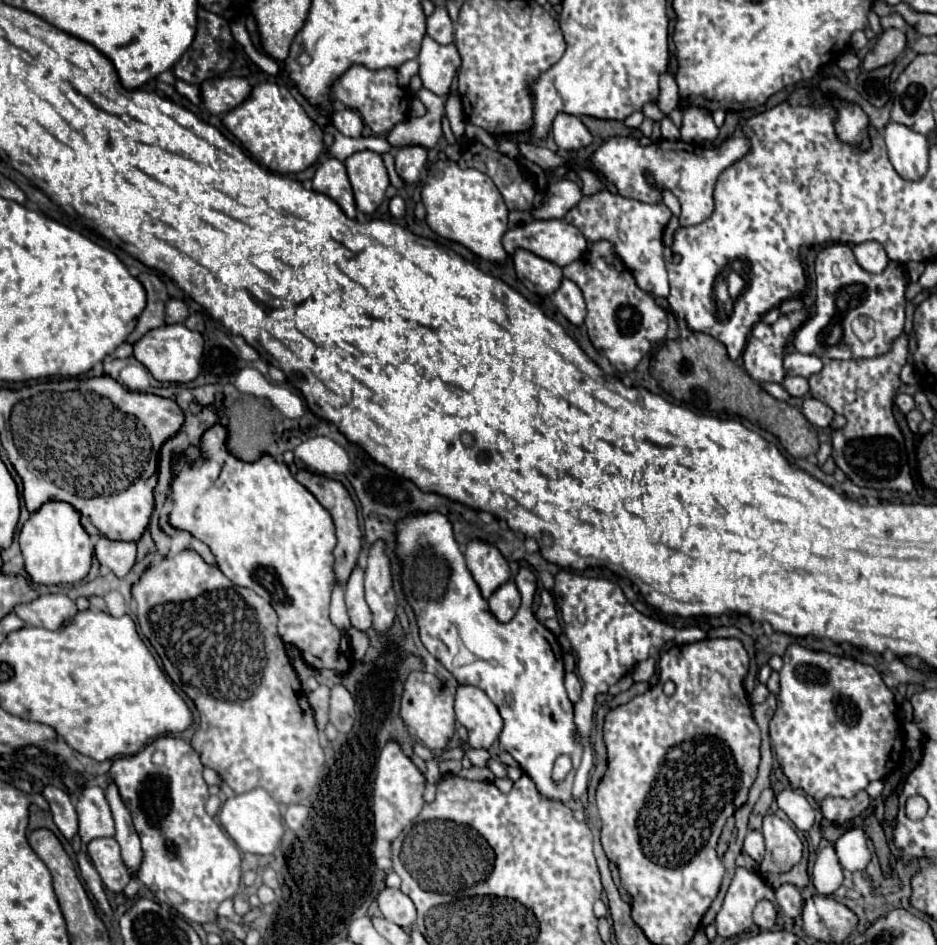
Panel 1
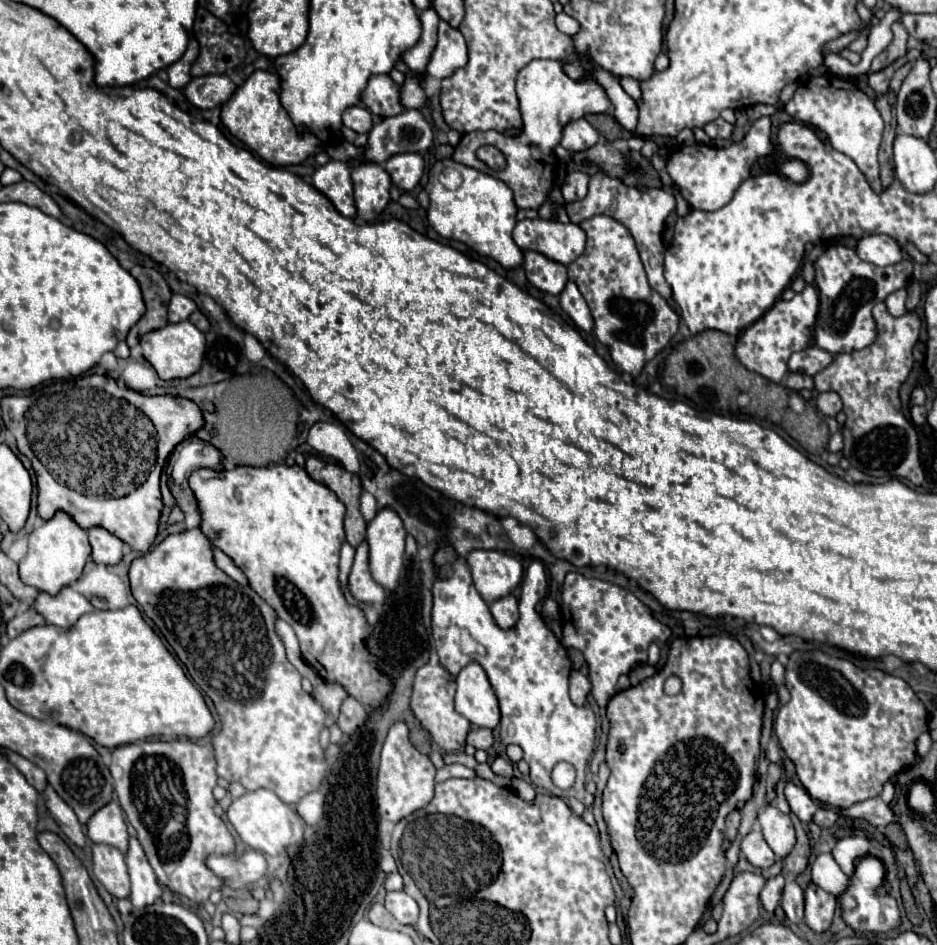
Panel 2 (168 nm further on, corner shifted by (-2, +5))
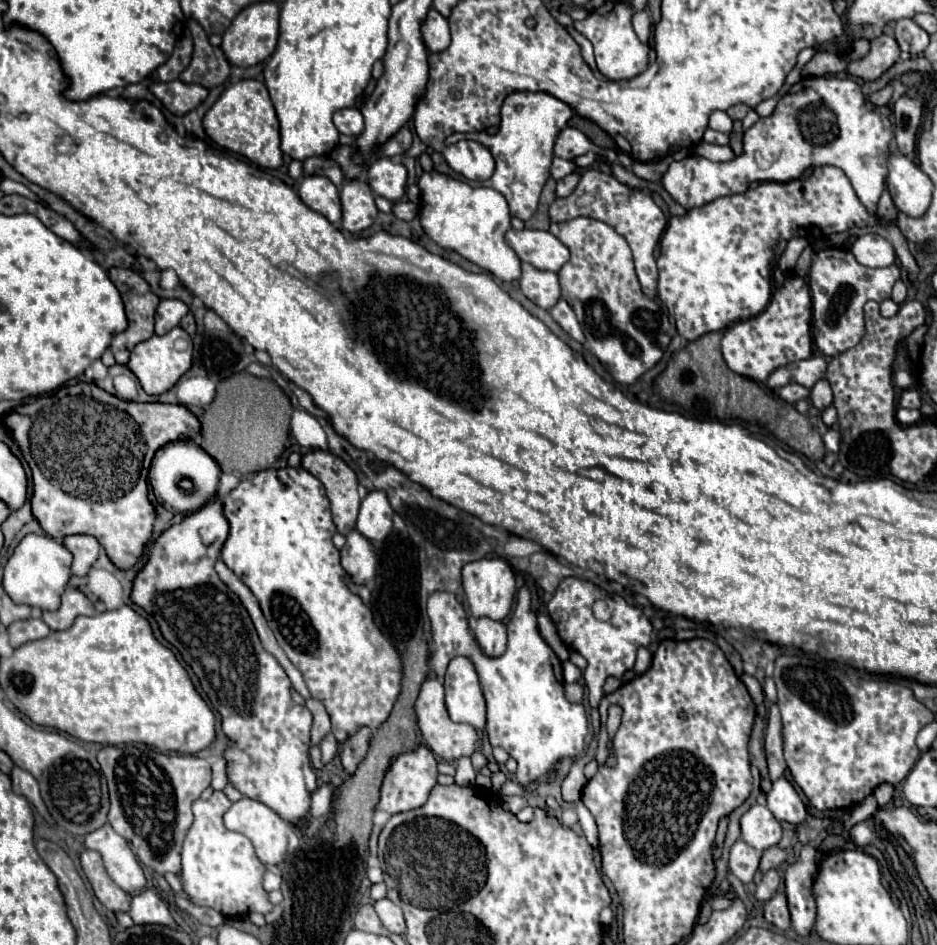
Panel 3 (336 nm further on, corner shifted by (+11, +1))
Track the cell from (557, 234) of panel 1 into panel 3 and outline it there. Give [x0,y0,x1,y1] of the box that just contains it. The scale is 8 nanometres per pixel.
[505,230,569,272]

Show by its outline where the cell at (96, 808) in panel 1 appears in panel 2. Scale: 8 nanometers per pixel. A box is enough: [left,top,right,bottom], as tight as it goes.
[86,800,128,852]

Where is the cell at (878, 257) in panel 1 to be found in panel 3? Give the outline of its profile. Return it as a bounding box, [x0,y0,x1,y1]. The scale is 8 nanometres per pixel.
[851,234,895,268]

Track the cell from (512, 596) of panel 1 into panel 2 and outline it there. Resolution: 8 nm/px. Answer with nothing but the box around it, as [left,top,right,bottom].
[490,594,518,628]

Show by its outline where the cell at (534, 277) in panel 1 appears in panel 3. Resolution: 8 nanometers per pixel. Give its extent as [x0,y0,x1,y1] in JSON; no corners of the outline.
[521,264,561,310]

